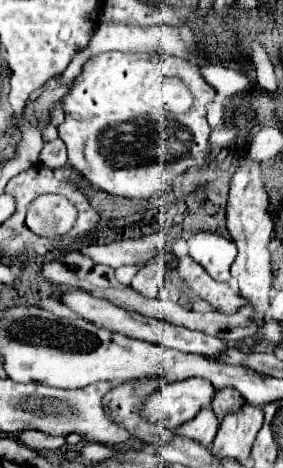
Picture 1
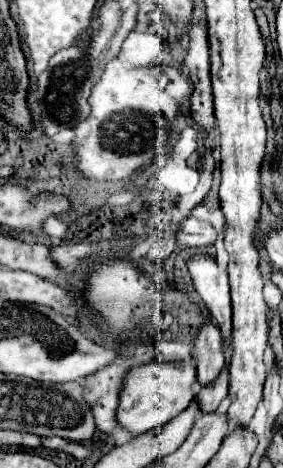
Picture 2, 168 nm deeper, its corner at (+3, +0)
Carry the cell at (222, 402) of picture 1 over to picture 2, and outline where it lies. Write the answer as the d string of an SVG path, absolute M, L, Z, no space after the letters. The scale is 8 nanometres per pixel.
M203 320L199 334L195 336L193 354L197 360L197 380L201 386L213 384L221 370L225 368L221 332L213 320Z

